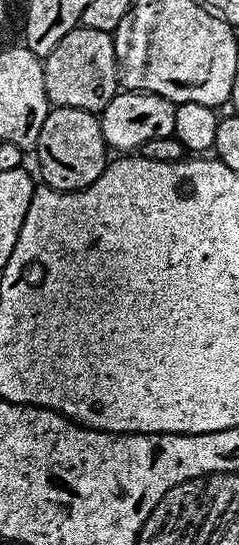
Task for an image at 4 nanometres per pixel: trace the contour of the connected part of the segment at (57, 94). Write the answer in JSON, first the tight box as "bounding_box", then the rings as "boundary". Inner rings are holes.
{"bounding_box":[44,25,119,113],"boundary":[[[80,25],[74,27],[51,54],[44,56],[45,88],[53,107],[74,107],[100,113],[119,91],[113,36],[108,31]]]}

